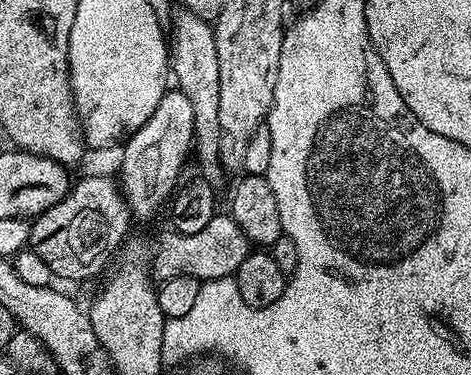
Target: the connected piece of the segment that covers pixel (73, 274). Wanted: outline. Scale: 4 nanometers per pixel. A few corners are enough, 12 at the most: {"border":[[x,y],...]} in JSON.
{"border":[[92,174],[31,219],[57,279],[94,277],[133,222],[117,179]]}

